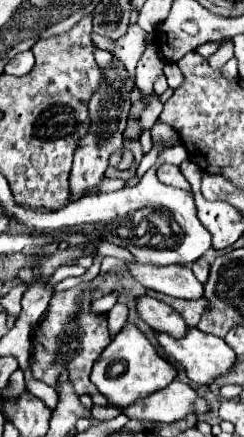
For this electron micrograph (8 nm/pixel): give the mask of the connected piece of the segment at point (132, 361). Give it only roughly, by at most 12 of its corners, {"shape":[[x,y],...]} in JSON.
{"shape":[[127,323],[91,383],[117,407],[167,387],[177,369]]}

